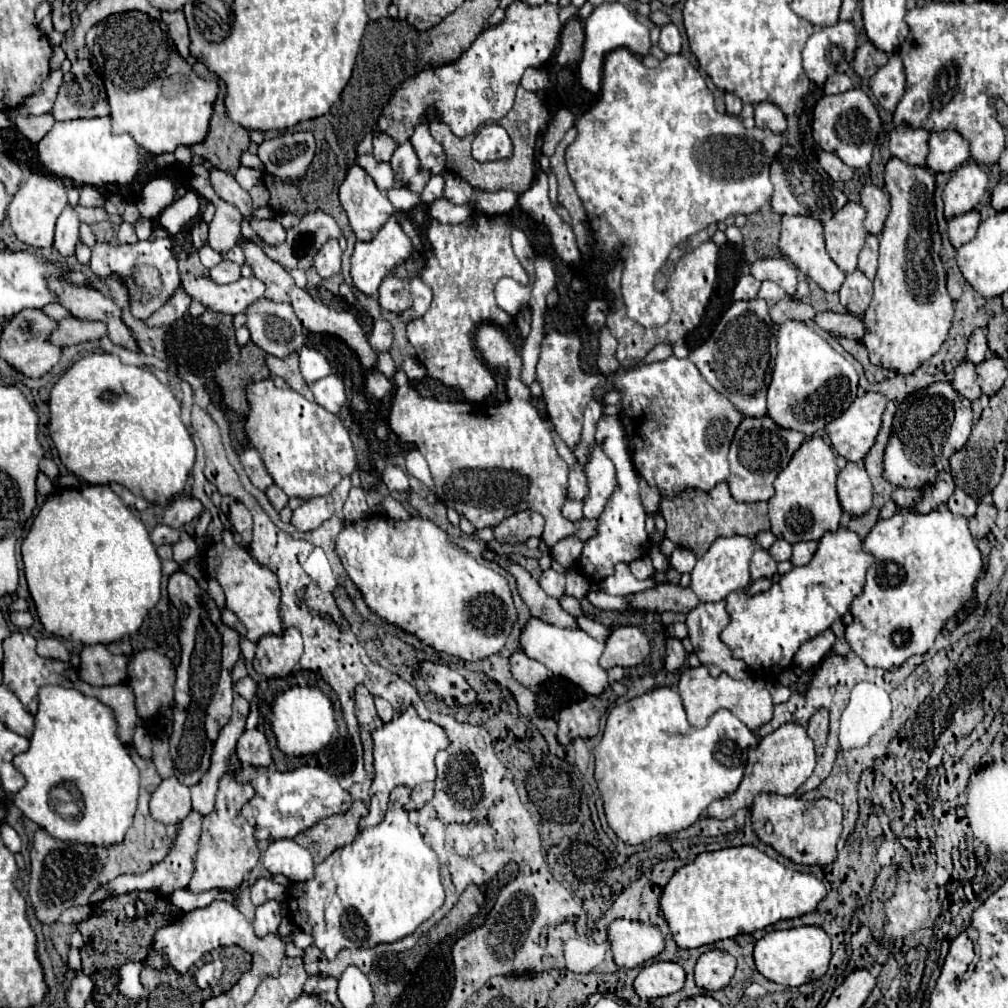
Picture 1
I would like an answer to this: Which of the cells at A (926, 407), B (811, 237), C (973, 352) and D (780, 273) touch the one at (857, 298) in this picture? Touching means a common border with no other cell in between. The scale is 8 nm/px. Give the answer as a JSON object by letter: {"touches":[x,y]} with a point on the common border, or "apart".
{"A":"apart","B":{"touches":[842,282]},"C":"apart","D":"apart"}

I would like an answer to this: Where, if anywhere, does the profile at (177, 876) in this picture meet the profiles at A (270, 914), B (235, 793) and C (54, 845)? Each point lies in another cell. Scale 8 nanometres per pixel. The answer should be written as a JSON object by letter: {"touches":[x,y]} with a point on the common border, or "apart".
{"A":"apart","B":{"touches":[196,852]},"C":{"touches":[137,873]}}

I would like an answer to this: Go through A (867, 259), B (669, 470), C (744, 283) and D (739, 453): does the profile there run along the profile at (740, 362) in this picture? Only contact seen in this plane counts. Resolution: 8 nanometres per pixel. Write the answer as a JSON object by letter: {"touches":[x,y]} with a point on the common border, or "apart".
{"A":"apart","B":{"touches":[714,388]},"C":{"touches":[744,300]},"D":{"touches":[755,416]}}

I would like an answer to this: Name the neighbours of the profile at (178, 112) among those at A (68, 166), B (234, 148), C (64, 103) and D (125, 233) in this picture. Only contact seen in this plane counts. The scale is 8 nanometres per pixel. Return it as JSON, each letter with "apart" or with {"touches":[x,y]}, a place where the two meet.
{"A":{"touches":[124,132]},"B":{"touches":[208,121]},"C":{"touches":[102,82]},"D":"apart"}

